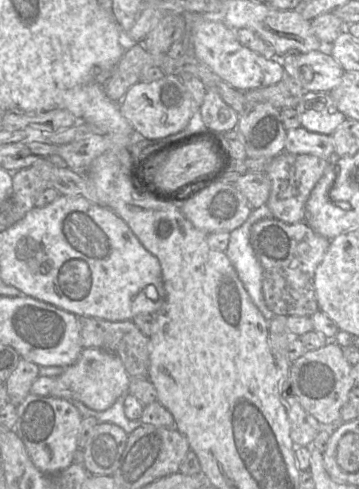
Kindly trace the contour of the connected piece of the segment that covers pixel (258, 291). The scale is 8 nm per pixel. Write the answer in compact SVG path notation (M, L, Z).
M266 204L253 209L247 220L230 232L229 244L225 253L253 303L264 318L270 320L275 314L265 303L262 291L263 268L250 243L252 225L265 218L274 218Z

